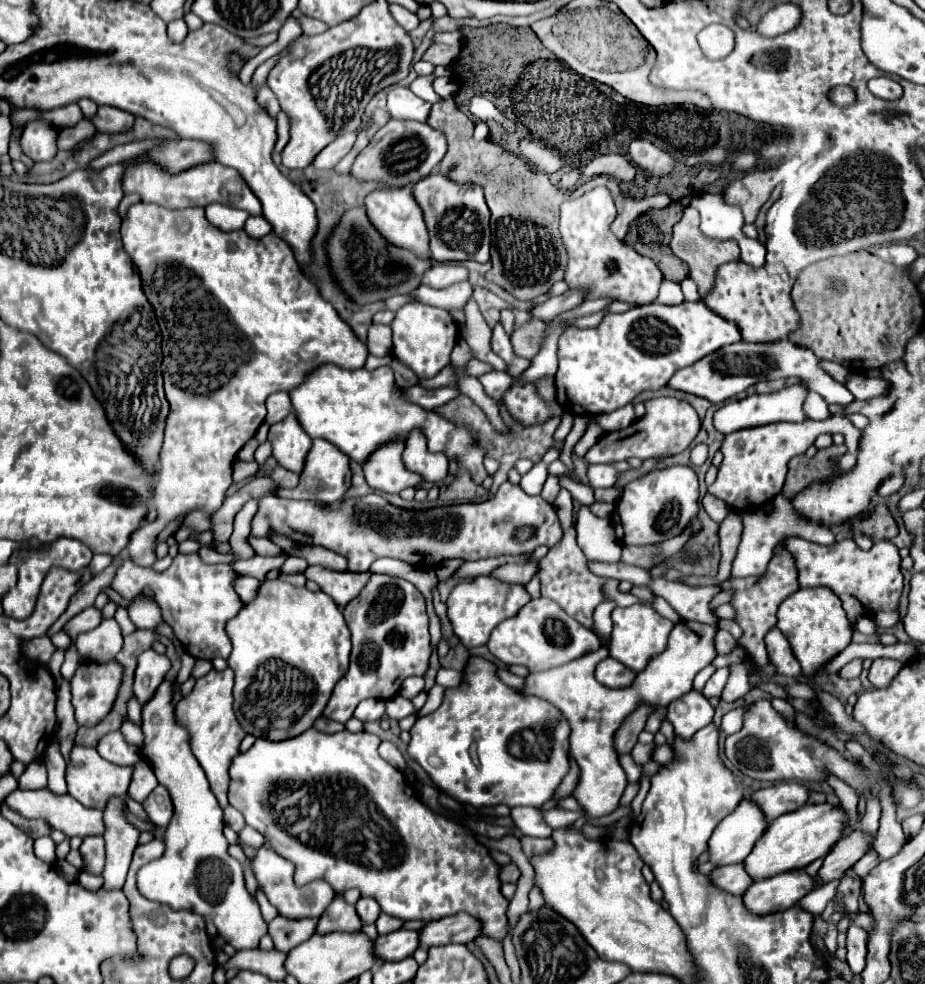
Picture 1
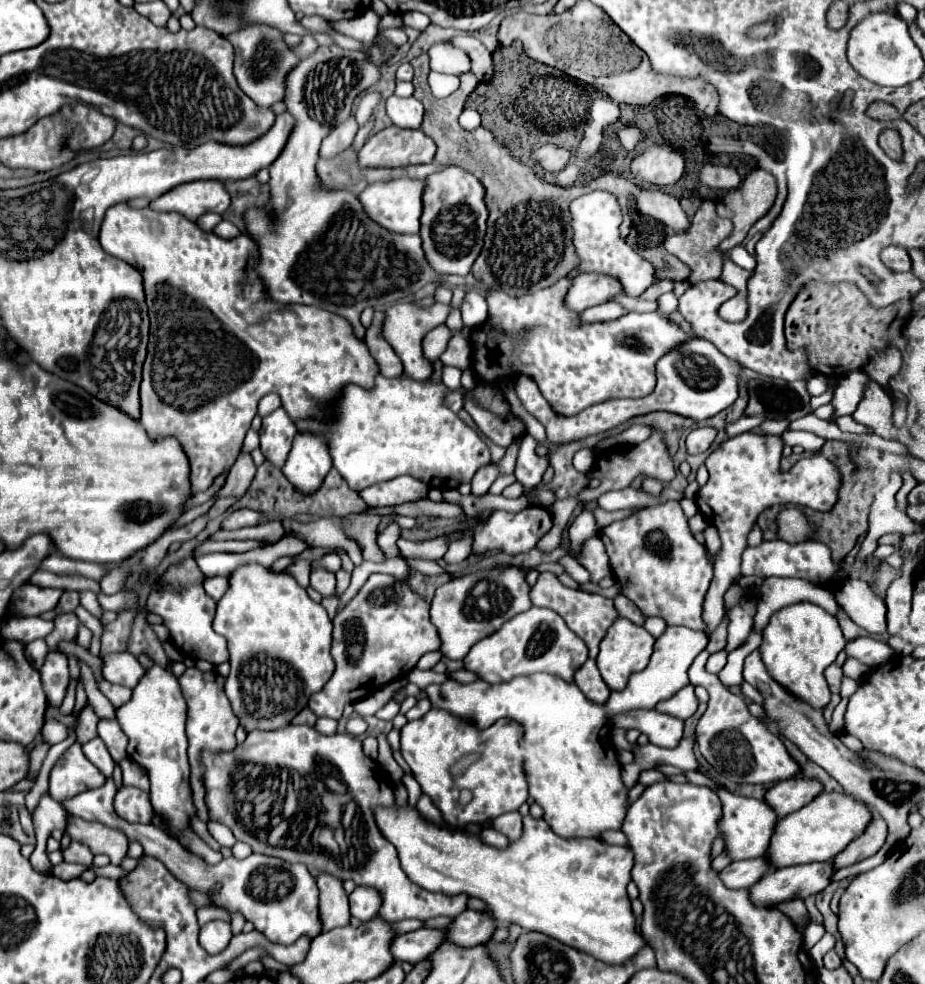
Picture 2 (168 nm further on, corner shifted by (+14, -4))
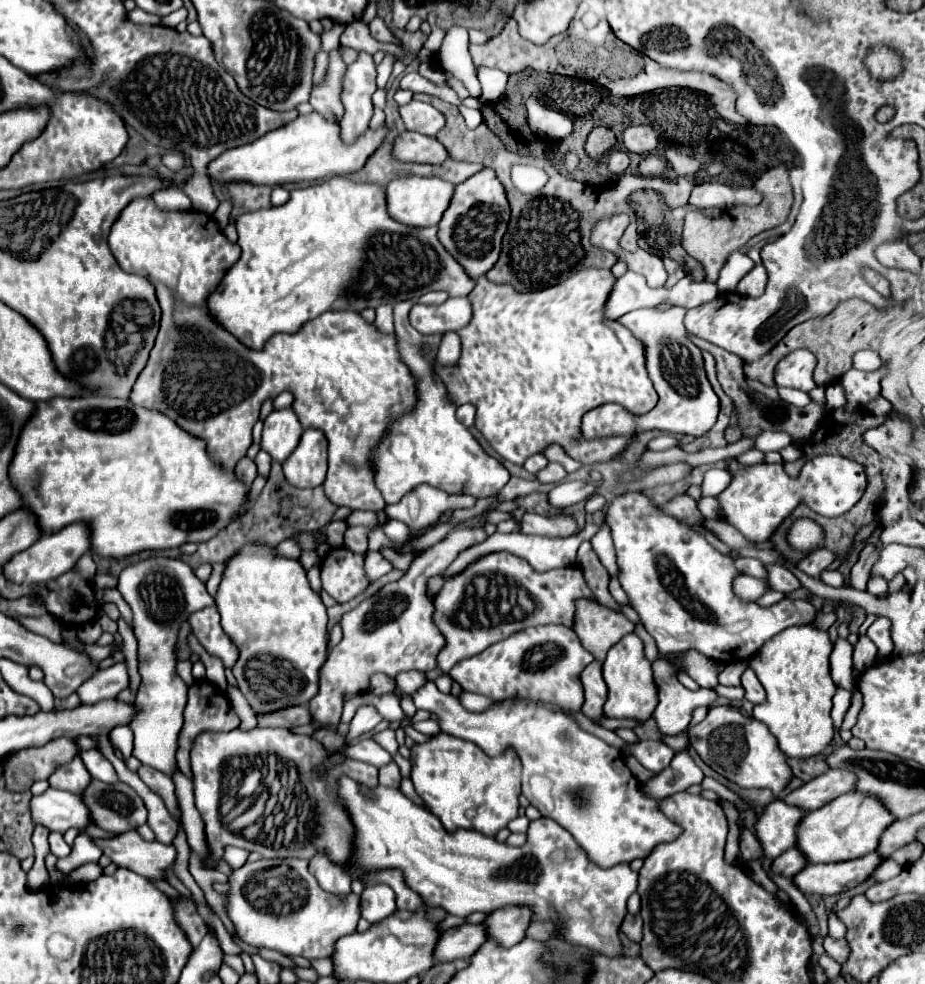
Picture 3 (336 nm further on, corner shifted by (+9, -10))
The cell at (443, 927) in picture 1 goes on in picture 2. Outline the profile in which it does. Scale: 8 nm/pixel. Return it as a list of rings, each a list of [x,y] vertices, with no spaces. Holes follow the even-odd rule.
[[[464,911],[446,929],[446,941],[462,947],[484,945],[494,933],[496,923],[482,911]]]

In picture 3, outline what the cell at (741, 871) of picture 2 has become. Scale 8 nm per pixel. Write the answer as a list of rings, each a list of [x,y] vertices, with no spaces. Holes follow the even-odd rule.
[[[793,847],[789,851],[785,851],[783,855],[779,855],[777,859],[773,859],[773,871],[781,873],[785,877],[795,877],[795,873],[799,873],[799,869],[807,867],[807,859],[803,857],[803,853]]]

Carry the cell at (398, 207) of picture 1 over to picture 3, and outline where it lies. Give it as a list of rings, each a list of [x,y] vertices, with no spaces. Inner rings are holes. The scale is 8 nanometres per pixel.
[[[409,175],[409,177],[401,177],[395,179],[387,185],[387,205],[389,205],[389,215],[403,223],[403,225],[411,225],[411,227],[431,227],[437,225],[447,209],[447,205],[451,203],[455,185],[441,179],[441,177],[417,177],[417,175]]]

